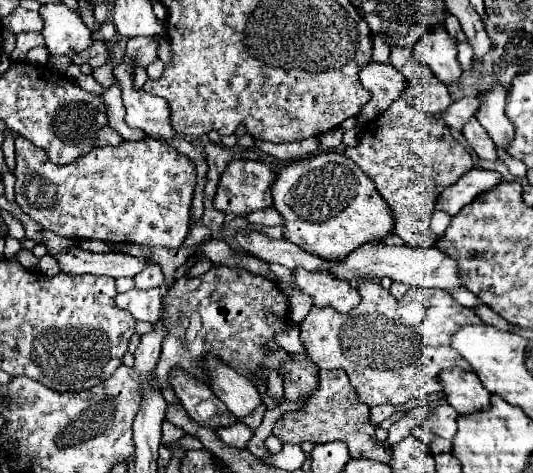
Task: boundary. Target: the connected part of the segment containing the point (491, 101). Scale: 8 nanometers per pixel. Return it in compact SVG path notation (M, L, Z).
M494 86L490 92L480 96L480 110L476 112L478 122L484 126L484 130L490 134L494 144L502 150L508 150L508 144L512 144L514 128L512 122L504 114L504 104L506 104L506 88Z

